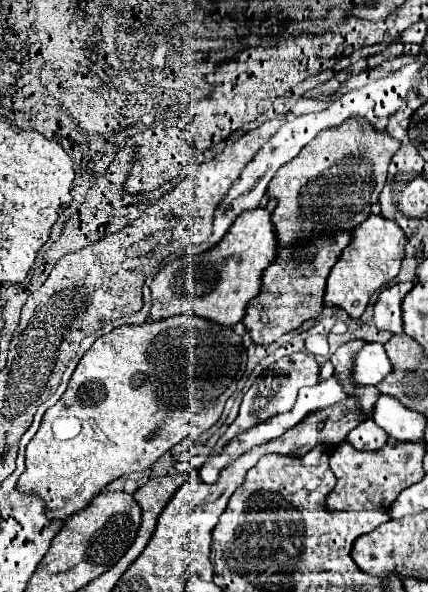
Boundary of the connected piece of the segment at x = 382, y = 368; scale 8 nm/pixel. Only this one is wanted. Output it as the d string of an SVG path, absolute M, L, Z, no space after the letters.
M369 343L357 353L353 365L353 377L357 383L377 385L387 373L391 373L391 361L387 361L387 351L381 343Z

